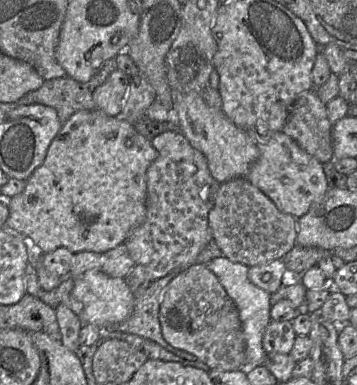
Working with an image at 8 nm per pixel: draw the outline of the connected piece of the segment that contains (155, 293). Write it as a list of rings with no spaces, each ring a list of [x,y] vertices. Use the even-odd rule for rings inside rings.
[[[174,270],[153,281],[141,296],[136,296],[132,314],[117,326],[107,329],[117,329],[124,333],[149,339],[185,360],[198,361],[199,359],[195,355],[171,346],[164,339],[159,321],[160,302],[165,287],[182,271]]]

